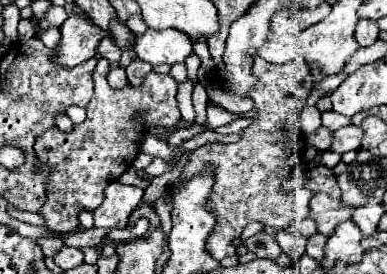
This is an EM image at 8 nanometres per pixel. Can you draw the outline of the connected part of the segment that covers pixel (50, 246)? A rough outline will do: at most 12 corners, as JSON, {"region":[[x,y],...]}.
{"region":[[60,236],[40,238],[46,258],[54,258],[64,246]]}

